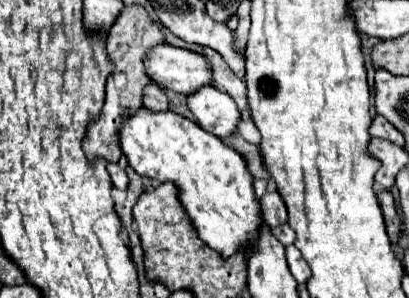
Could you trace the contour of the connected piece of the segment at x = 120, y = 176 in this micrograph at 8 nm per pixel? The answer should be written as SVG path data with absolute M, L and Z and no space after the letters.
M109 164L107 170L109 170L109 174L111 174L113 184L115 184L119 190L127 190L127 174L125 174L125 170L123 170L119 164Z

